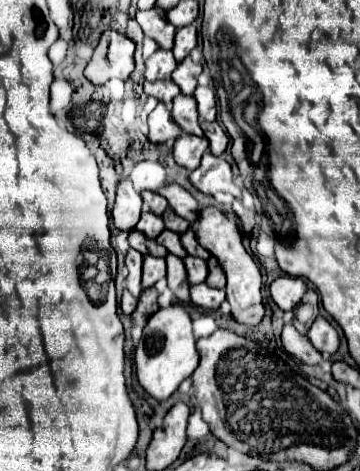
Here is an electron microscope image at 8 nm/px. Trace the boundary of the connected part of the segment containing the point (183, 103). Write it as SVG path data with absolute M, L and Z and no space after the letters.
M176 95L172 101L172 117L174 121L190 135L204 135L200 125L198 125L198 111L196 111L196 101L190 95Z

